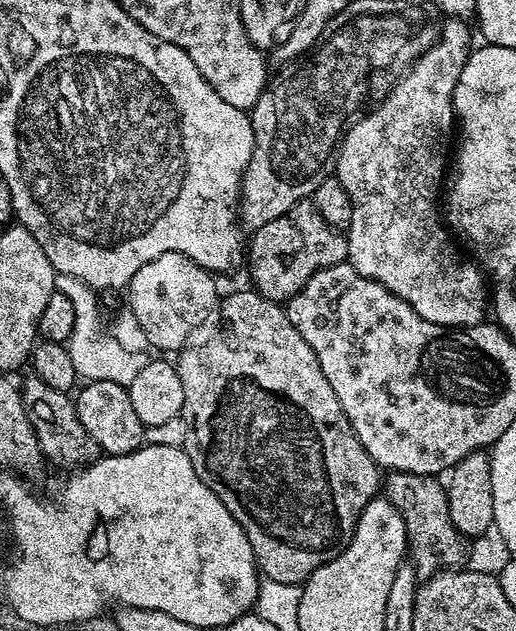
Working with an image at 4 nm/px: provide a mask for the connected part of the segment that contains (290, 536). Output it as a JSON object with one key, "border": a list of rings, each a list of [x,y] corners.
{"border":[[[255,289],[236,291],[233,295],[223,296],[218,307],[218,319],[225,323],[220,336],[204,343],[201,347],[188,345],[179,352],[174,366],[182,377],[182,393],[184,394],[183,418],[188,420],[188,441],[186,450],[194,465],[194,473],[210,488],[230,509],[230,513],[242,525],[246,537],[252,546],[259,574],[265,579],[282,581],[283,583],[303,584],[324,563],[329,563],[339,551],[352,539],[358,517],[362,509],[371,499],[377,498],[382,487],[382,471],[377,467],[370,453],[362,449],[346,413],[342,413],[342,405],[338,405],[338,397],[334,397],[334,389],[330,389],[330,381],[326,381],[326,373],[322,373],[322,365],[318,365],[318,357],[310,345],[298,333],[298,329],[290,321],[287,310],[281,304],[275,303],[258,294]]]}

